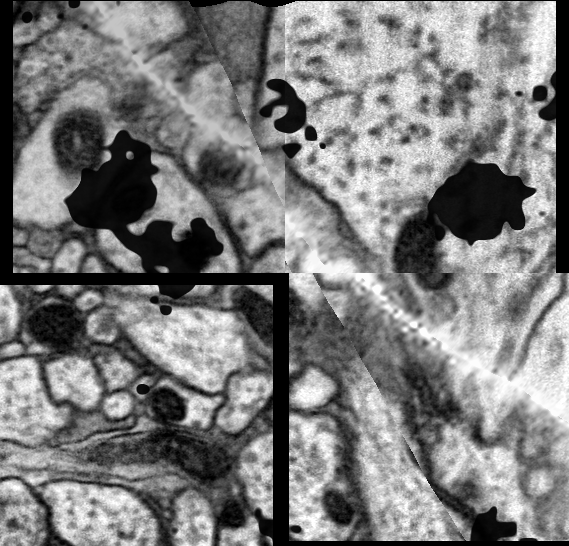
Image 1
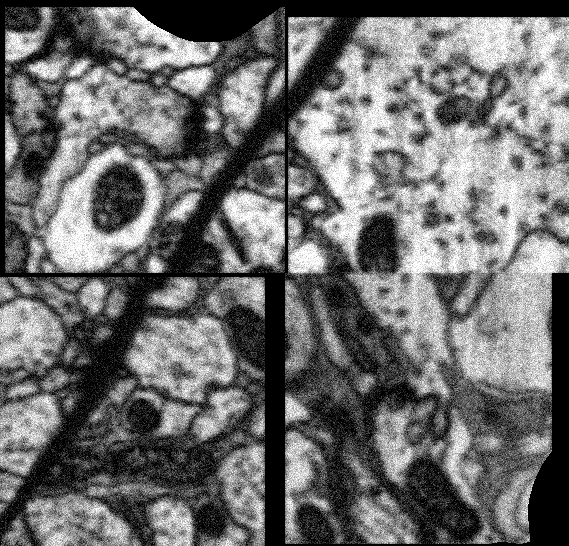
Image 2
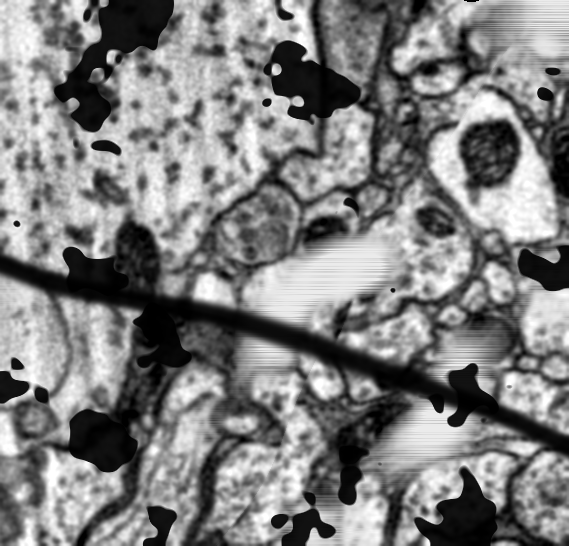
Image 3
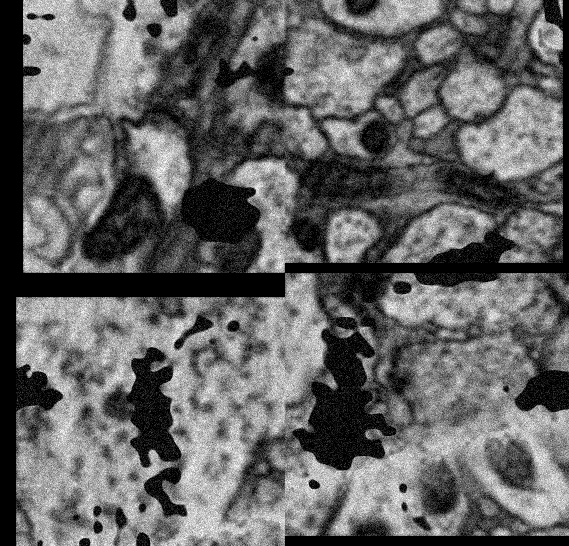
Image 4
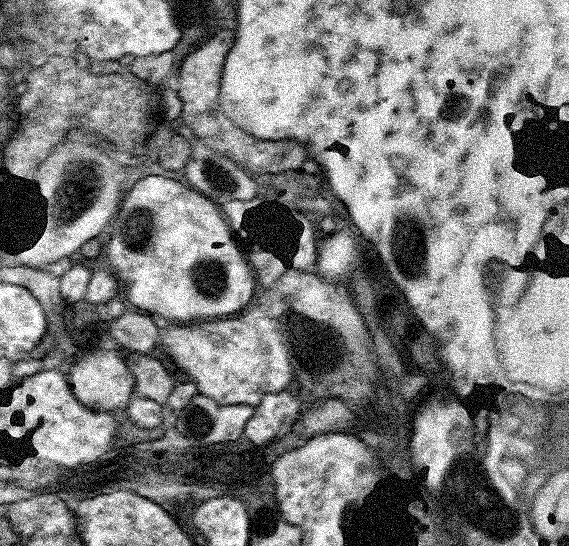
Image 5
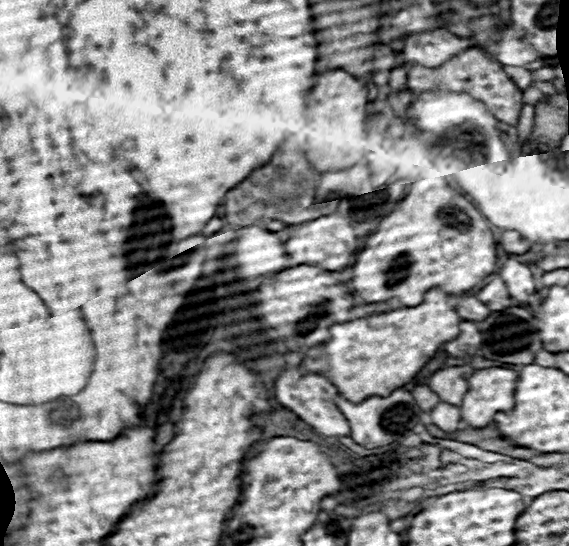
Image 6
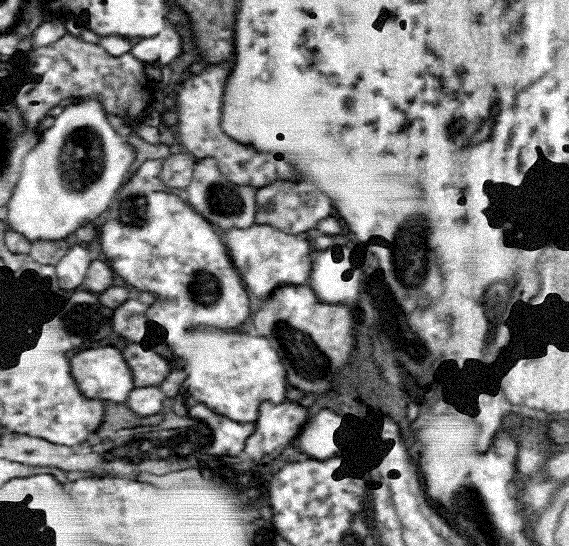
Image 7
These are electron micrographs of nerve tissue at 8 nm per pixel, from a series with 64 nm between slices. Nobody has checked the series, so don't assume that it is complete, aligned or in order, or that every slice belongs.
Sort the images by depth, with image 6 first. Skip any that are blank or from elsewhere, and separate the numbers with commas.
6, 3, 1, 7, 2, 5, 4

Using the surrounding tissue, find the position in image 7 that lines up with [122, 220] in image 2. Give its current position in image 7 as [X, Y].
[83, 191]

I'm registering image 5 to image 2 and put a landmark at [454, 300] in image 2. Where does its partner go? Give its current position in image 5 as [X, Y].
[498, 304]

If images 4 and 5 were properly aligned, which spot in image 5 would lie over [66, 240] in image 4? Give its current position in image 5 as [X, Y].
[536, 516]

